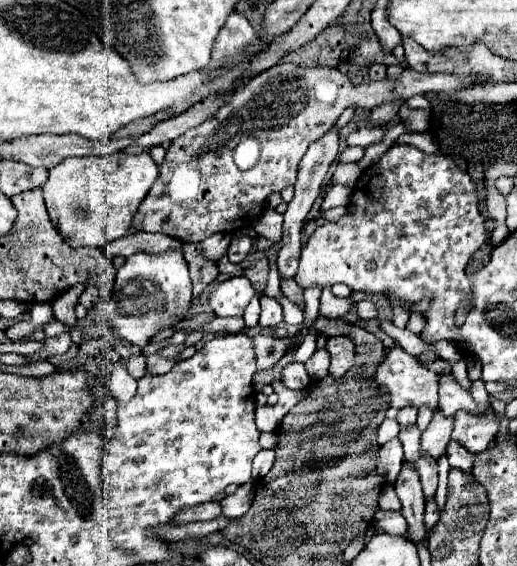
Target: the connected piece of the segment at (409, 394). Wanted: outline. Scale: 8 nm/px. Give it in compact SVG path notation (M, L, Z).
M402 348L388 350L384 362L378 366L374 380L378 382L378 388L386 390L392 396L394 408L406 408L406 406L414 406L414 408L426 406L430 410L438 408L438 376L428 368L424 368L414 356L410 356Z

